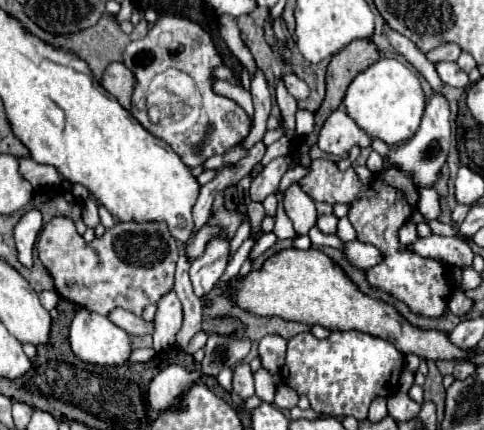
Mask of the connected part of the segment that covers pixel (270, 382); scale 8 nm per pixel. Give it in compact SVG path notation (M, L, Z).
M258 369L254 373L254 381L256 381L256 395L268 403L274 403L274 393L276 393L276 385L282 383L280 373L266 373L266 369Z

